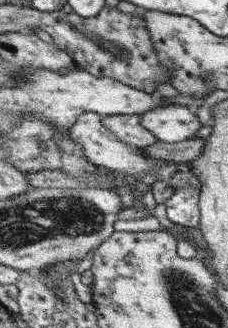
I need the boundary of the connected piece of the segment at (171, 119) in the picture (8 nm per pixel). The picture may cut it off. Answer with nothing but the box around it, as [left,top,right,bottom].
[141,104,202,143]

